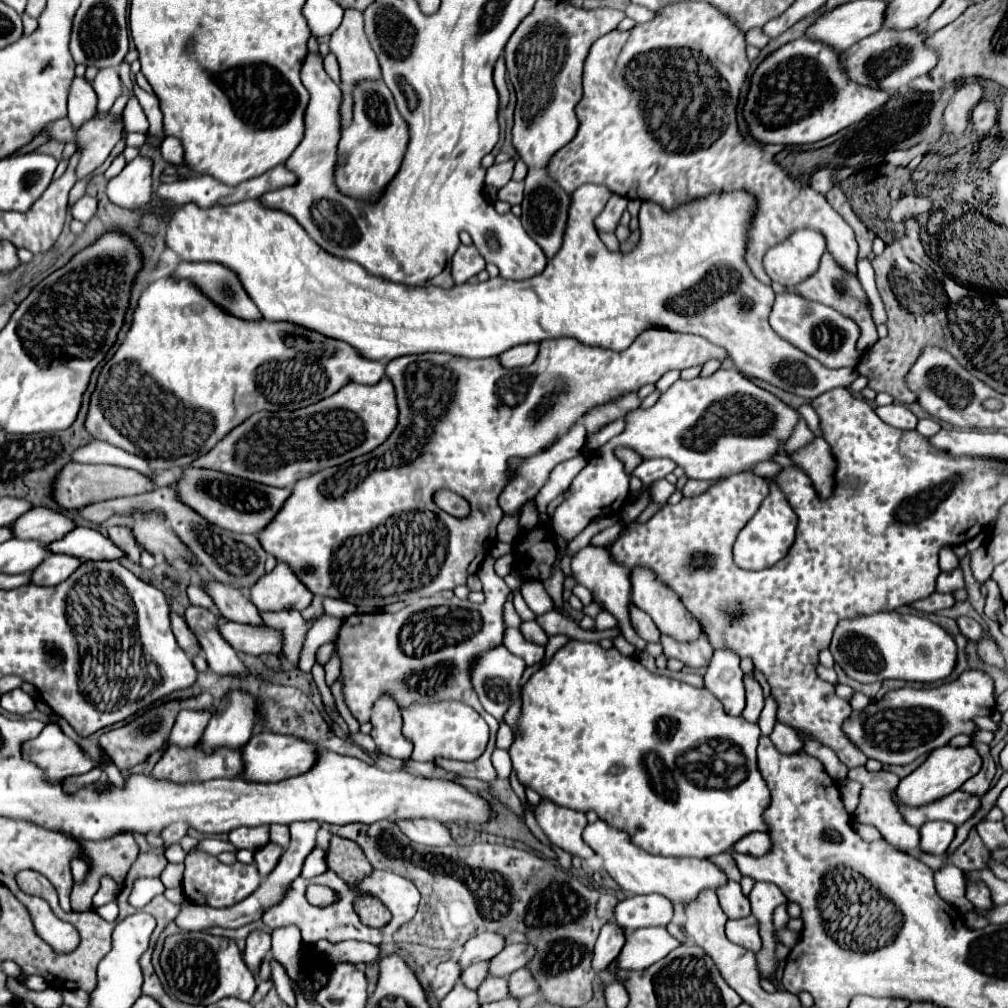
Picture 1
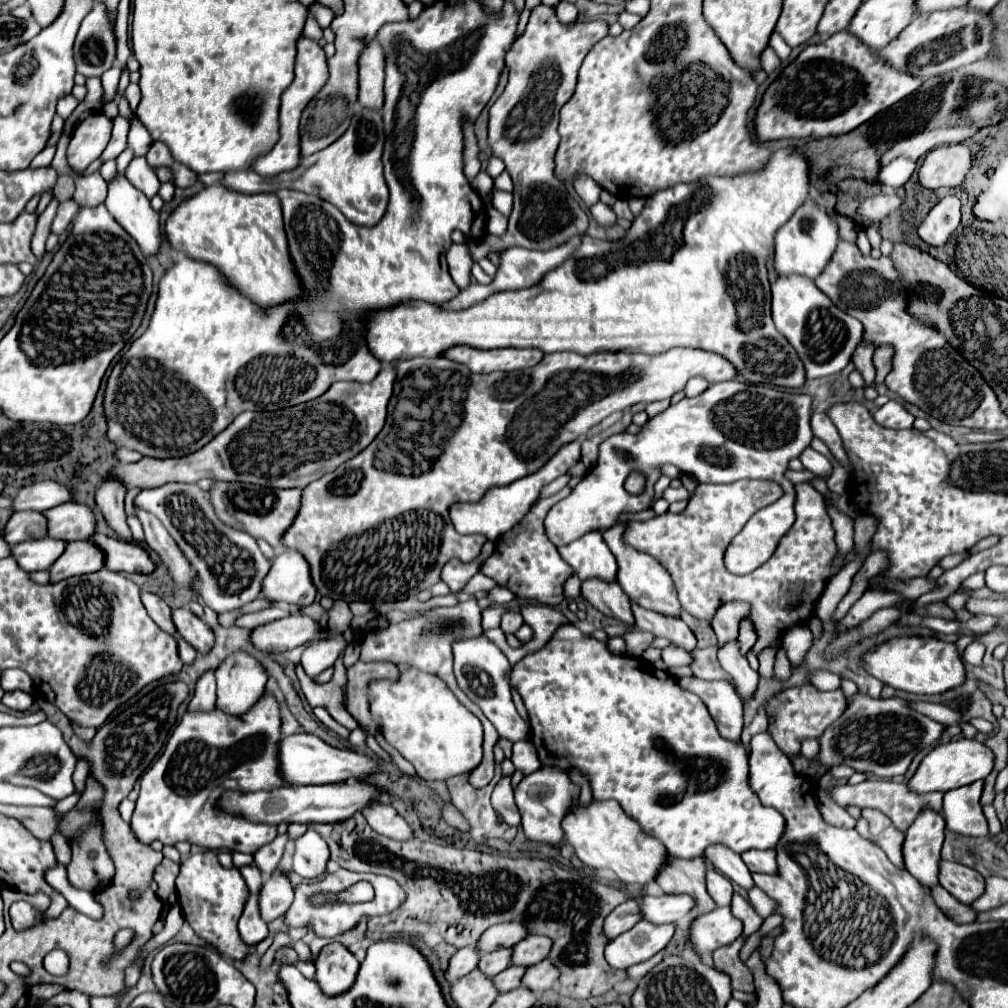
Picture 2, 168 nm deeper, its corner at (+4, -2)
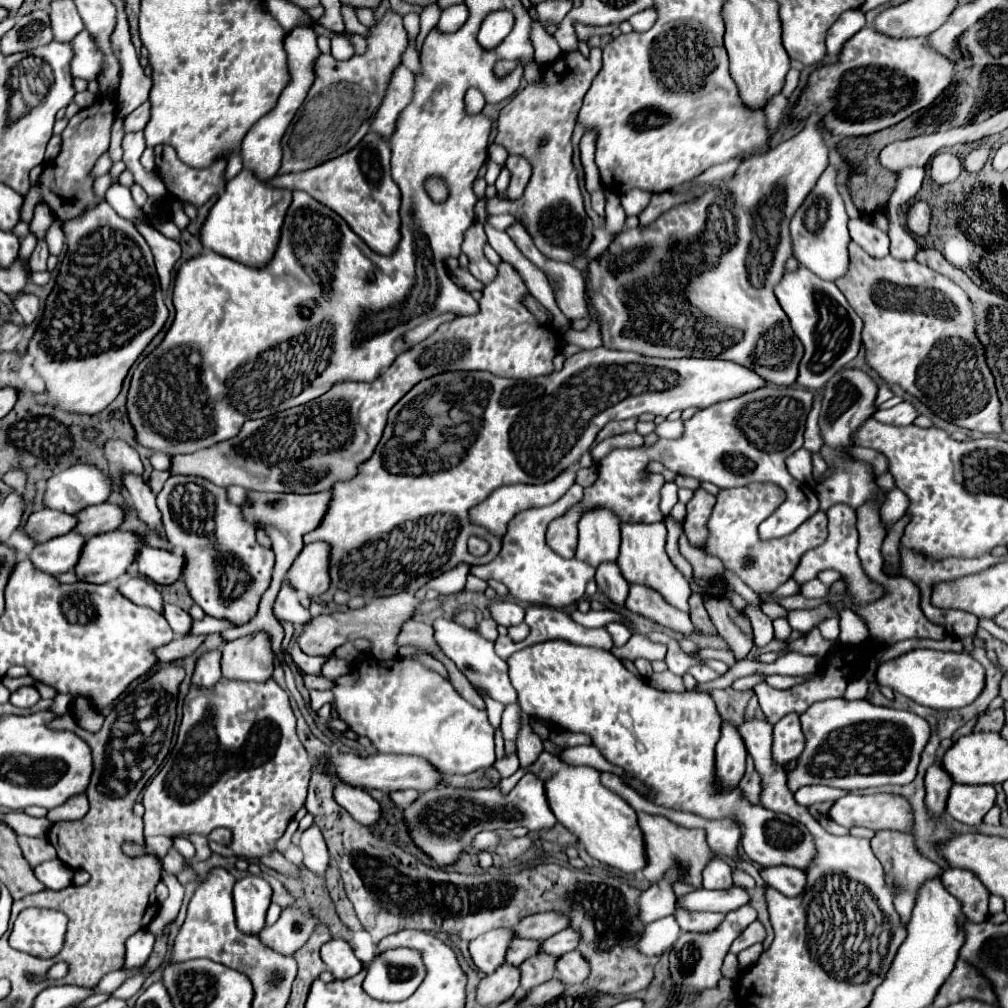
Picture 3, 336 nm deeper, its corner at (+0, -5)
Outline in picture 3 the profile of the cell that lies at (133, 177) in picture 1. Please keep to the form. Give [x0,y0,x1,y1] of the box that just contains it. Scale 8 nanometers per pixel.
[133,218,181,290]

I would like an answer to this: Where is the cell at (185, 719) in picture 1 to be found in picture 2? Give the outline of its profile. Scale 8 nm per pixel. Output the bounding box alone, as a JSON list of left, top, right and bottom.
[189,669,215,711]

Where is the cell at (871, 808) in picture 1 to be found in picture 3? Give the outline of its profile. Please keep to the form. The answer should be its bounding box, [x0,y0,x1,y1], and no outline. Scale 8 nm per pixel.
[871,830,941,922]

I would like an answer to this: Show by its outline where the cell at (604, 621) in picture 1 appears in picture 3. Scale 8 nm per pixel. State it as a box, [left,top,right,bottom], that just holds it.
[625,586,693,634]

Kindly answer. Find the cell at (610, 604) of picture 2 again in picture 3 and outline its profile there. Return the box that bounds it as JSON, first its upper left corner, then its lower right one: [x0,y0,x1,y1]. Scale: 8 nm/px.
[595,562,629,608]

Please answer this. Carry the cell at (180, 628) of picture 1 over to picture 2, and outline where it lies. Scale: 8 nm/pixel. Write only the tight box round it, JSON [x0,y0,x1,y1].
[141,591,175,635]

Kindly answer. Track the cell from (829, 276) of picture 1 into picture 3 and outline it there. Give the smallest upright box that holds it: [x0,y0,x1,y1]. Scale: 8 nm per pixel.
[835,242,1001,434]

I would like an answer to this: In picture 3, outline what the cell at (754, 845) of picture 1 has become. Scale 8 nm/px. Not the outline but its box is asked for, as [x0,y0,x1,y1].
[759,866,805,896]

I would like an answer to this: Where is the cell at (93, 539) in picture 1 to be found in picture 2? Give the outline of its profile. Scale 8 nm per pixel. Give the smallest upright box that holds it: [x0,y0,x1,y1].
[93,535,155,573]

